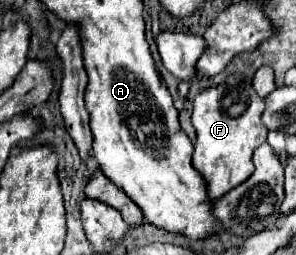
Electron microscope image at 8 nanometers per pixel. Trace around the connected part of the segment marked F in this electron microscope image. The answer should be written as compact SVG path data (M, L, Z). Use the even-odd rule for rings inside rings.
M231 72L221 84L199 92L193 100L193 126L197 130L193 166L207 180L207 194L215 202L253 174L253 150L267 140L267 128L261 120L263 98L257 96L251 82Z

